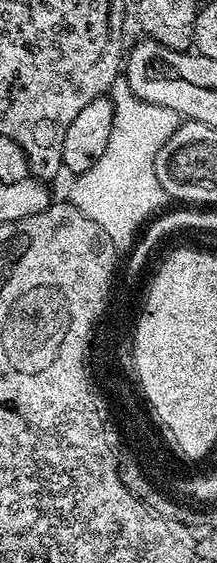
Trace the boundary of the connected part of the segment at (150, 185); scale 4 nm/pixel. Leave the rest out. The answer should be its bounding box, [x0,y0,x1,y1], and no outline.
[69,77,180,253]

